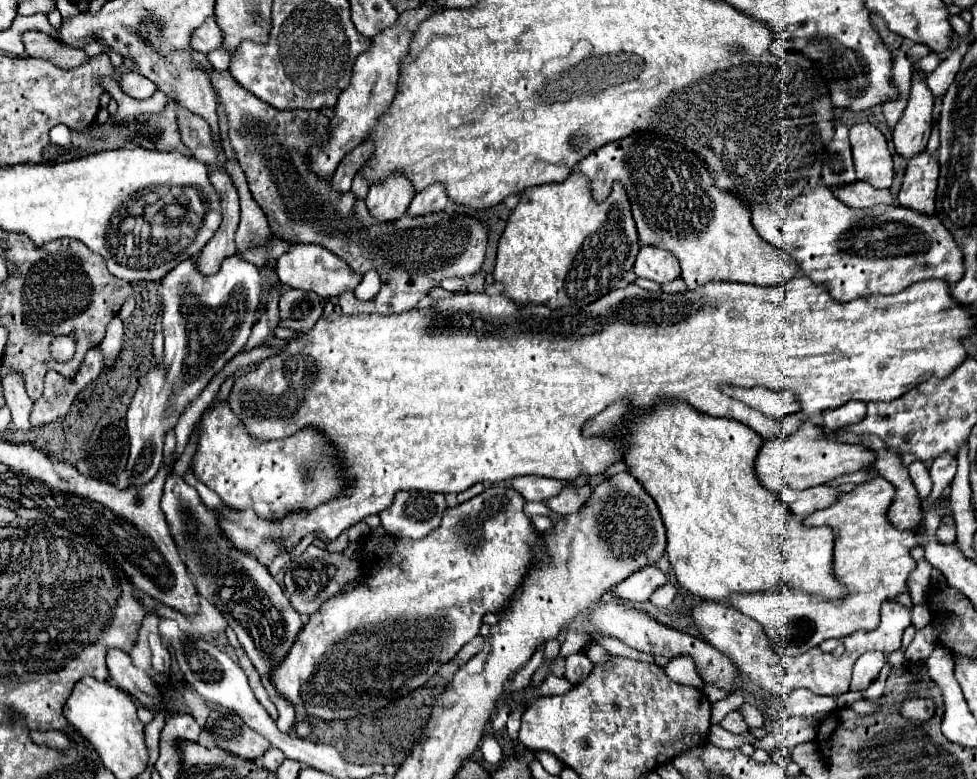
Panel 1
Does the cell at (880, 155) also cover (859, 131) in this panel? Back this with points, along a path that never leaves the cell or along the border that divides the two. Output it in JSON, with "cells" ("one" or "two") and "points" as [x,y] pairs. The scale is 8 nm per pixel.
{"cells":"one","points":[[868,143]]}

